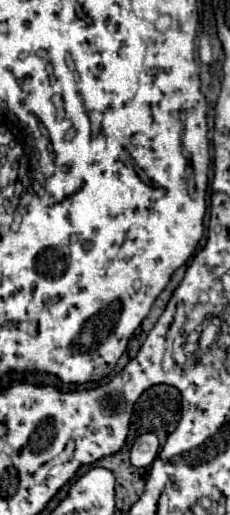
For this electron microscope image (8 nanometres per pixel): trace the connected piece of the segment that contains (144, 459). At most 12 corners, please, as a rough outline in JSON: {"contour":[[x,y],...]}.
{"contour":[[141,434],[131,446],[131,464],[147,468],[159,452],[157,436]]}

